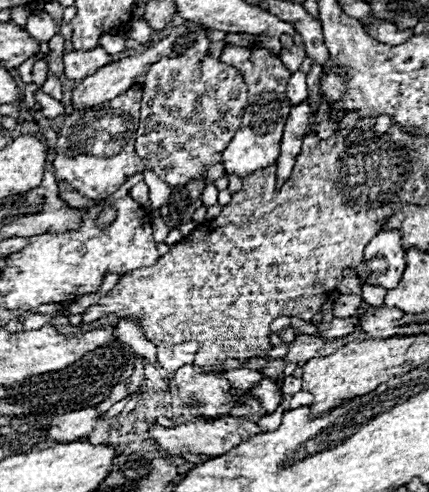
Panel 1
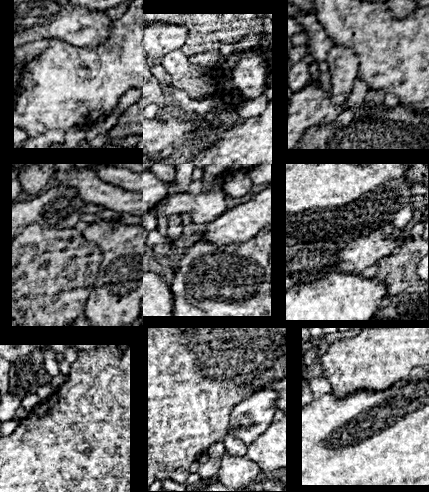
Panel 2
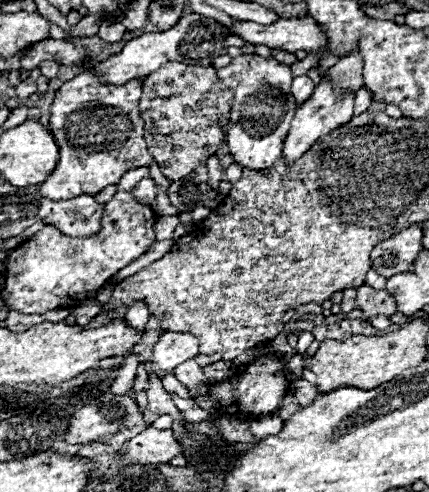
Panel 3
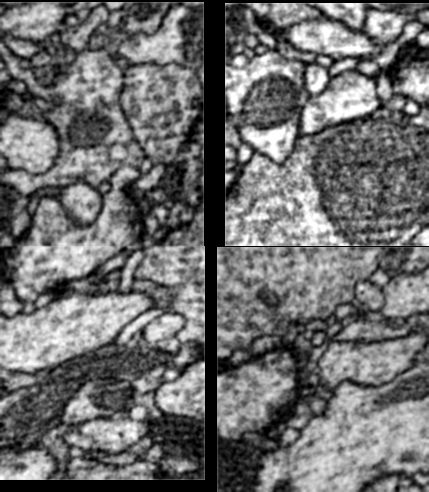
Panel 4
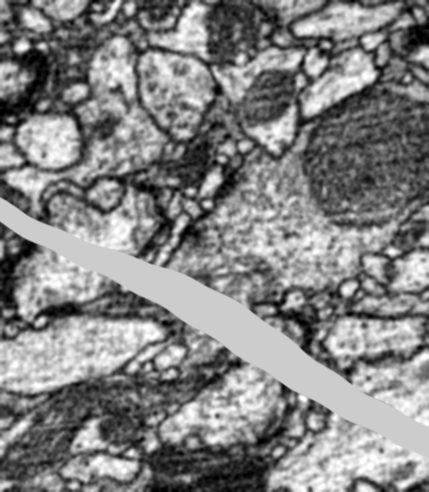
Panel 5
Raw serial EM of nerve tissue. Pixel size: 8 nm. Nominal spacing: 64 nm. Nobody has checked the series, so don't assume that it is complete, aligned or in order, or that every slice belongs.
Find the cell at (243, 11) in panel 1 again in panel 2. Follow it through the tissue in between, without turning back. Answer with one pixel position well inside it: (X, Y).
(114, 198)

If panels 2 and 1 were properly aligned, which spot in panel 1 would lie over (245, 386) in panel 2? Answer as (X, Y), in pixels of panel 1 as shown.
(379, 220)

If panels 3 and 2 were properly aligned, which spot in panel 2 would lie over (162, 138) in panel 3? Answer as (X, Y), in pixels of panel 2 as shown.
(23, 298)

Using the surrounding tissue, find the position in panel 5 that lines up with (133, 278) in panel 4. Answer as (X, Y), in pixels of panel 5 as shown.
(138, 308)

